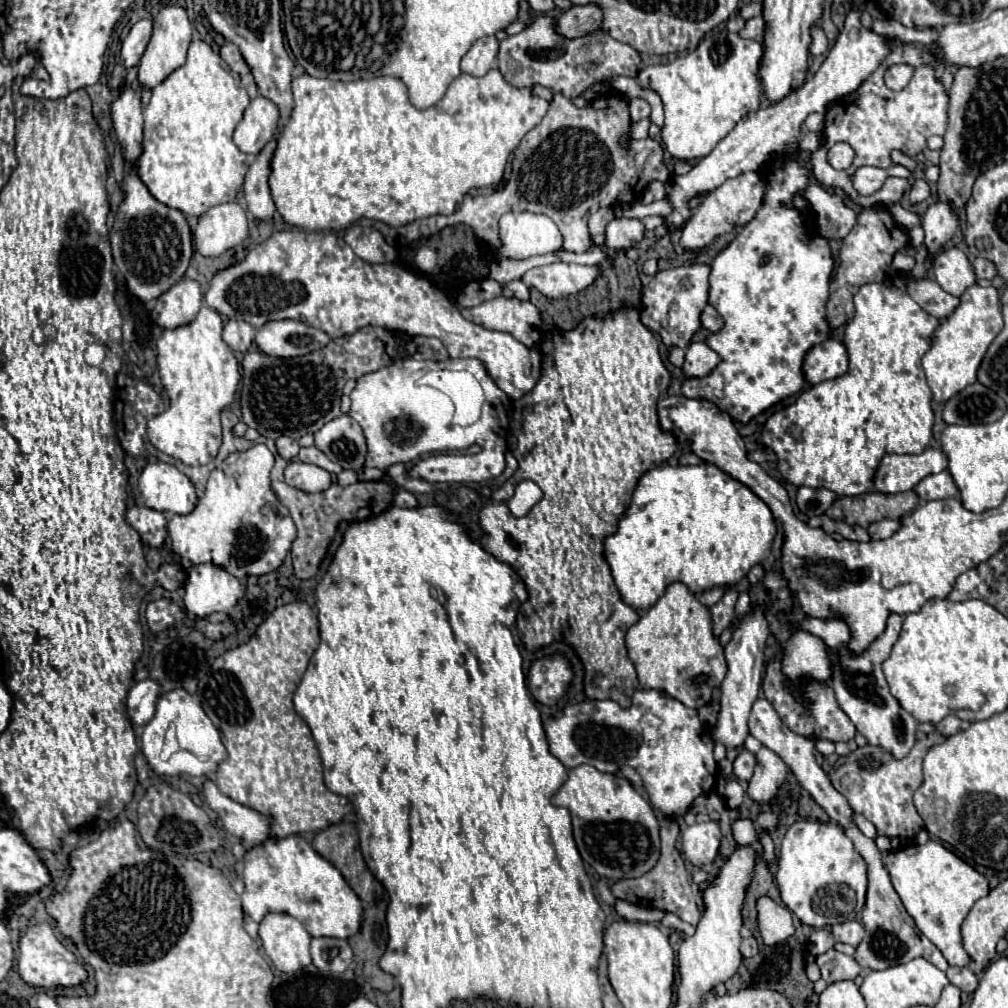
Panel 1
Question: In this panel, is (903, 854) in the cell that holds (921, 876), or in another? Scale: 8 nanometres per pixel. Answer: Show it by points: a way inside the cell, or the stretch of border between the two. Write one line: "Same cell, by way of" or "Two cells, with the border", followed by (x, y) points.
Same cell, by way of (920, 876)

